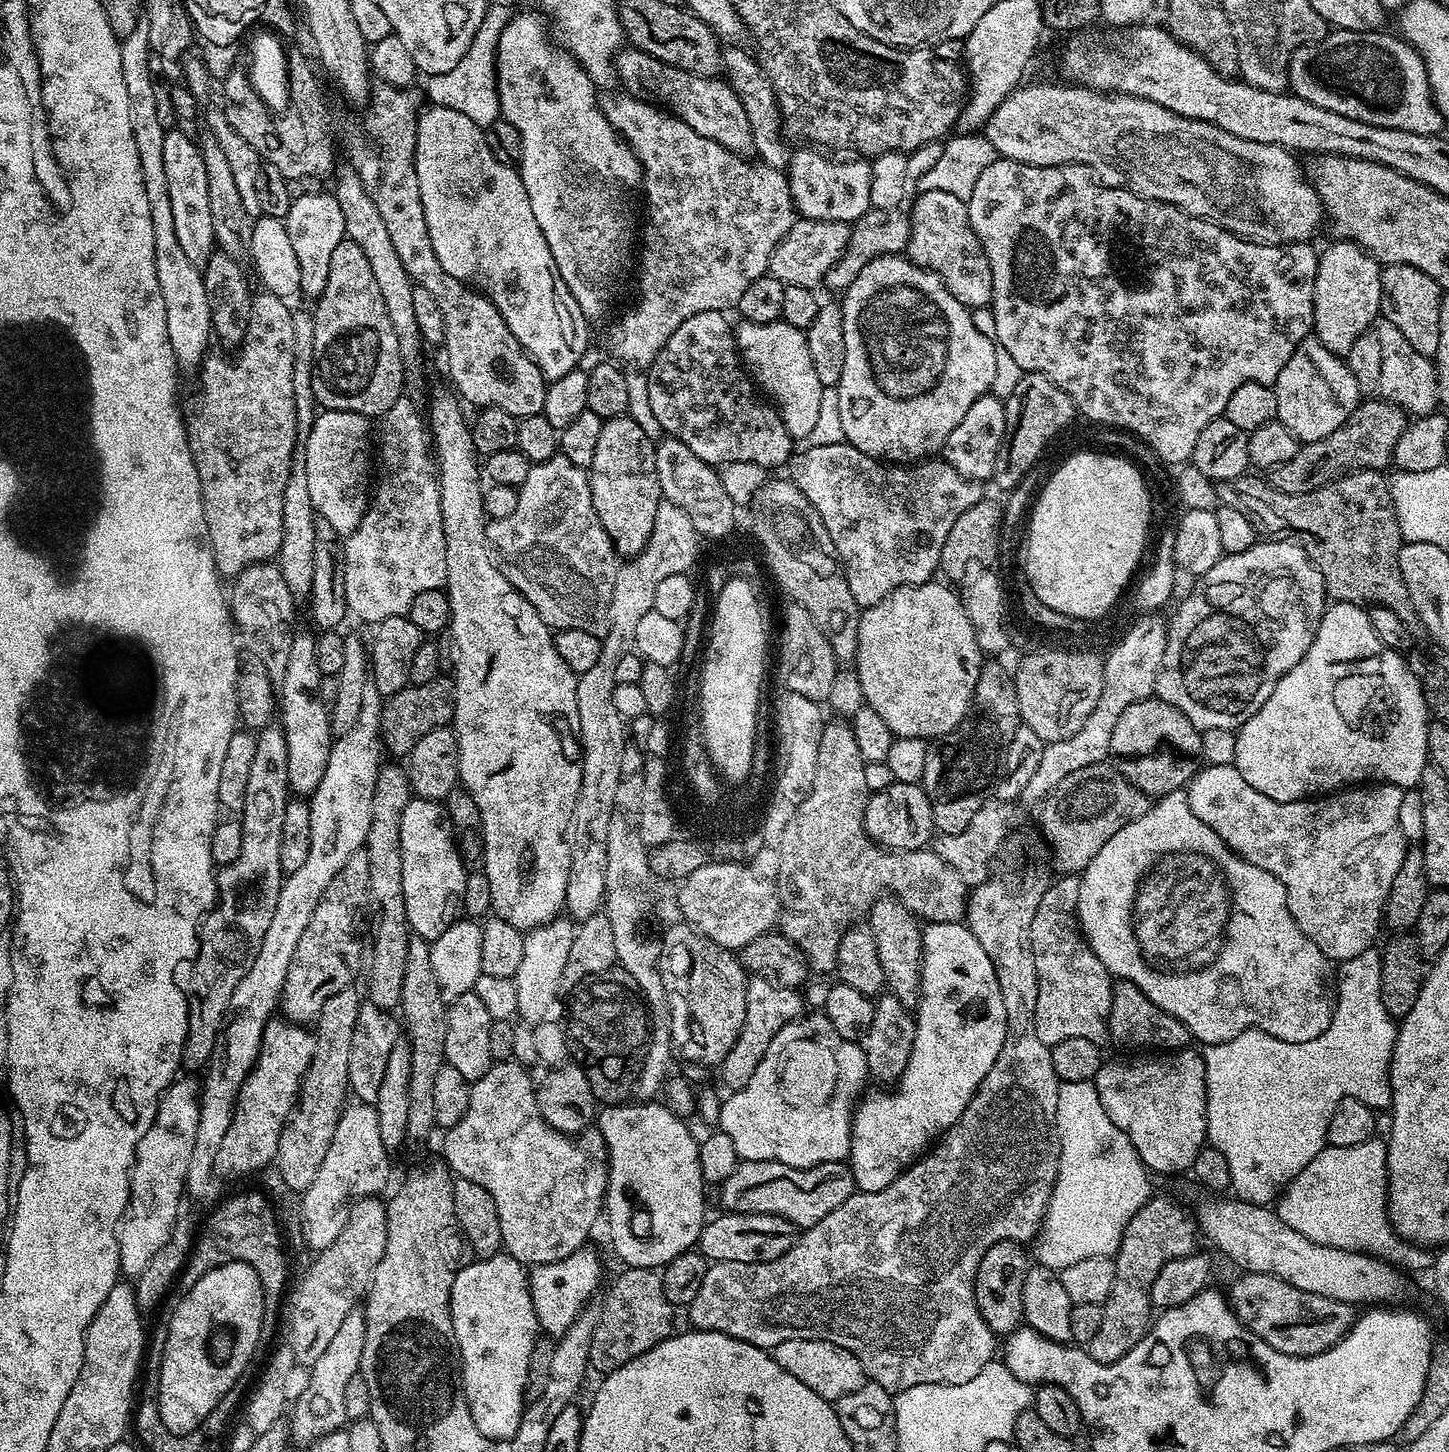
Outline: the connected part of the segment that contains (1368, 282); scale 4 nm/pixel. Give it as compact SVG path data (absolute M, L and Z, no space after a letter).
M1350 240L1332 242L1325 252L1319 253L1318 274L1314 278L1315 336L1326 350L1346 354L1358 338L1377 323L1382 302L1382 265L1363 248Z

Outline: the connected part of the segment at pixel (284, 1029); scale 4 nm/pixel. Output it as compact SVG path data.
M280 1020L268 1021L256 1064L238 1094L230 1130L226 1130L218 1158L214 1158L217 1177L248 1176L267 1164L269 1167L275 1161L282 1130L296 1111L300 1084L314 1058L316 1038L307 1027Z

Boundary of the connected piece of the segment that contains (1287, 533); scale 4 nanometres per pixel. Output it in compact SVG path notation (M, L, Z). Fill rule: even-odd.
M1362 470L1340 476L1318 490L1306 494L1282 494L1282 490L1273 488L1267 479L1259 480L1256 474L1245 474L1233 480L1222 480L1216 484L1216 493L1220 504L1234 506L1242 510L1246 518L1254 522L1257 533L1273 540L1289 540L1298 545L1312 561L1313 566L1322 574L1327 599L1342 604L1357 606L1379 606L1394 610L1398 618L1409 626L1417 623L1416 611L1410 602L1402 570L1398 566L1398 550L1402 543L1400 527L1394 510L1392 495L1388 489L1388 480L1383 471Z

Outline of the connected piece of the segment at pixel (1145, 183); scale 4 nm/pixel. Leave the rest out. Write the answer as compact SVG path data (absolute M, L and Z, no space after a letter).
M1067 83L1060 84L1028 84L1018 87L1010 93L994 110L982 132L987 136L988 141L994 146L997 157L1013 160L1019 164L1030 166L1058 166L1059 164L1085 164L1094 173L1097 180L1109 188L1125 188L1136 196L1143 196L1145 200L1161 200L1163 204L1173 204L1180 209L1185 216L1199 216L1202 220L1208 220L1218 227L1224 228L1227 232L1234 232L1237 236L1254 244L1275 244L1283 246L1297 242L1308 242L1312 235L1320 228L1320 223L1325 223L1324 204L1320 201L1320 195L1312 189L1311 183L1306 175L1302 164L1299 164L1297 157L1289 149L1277 144L1263 144L1262 142L1250 142L1246 138L1238 138L1210 122L1191 120L1185 116L1174 114L1174 110L1166 110L1166 106L1158 106L1158 102L1150 102L1146 98L1137 96L1121 96L1107 92L1096 92L1093 88L1082 88L1069 86Z

